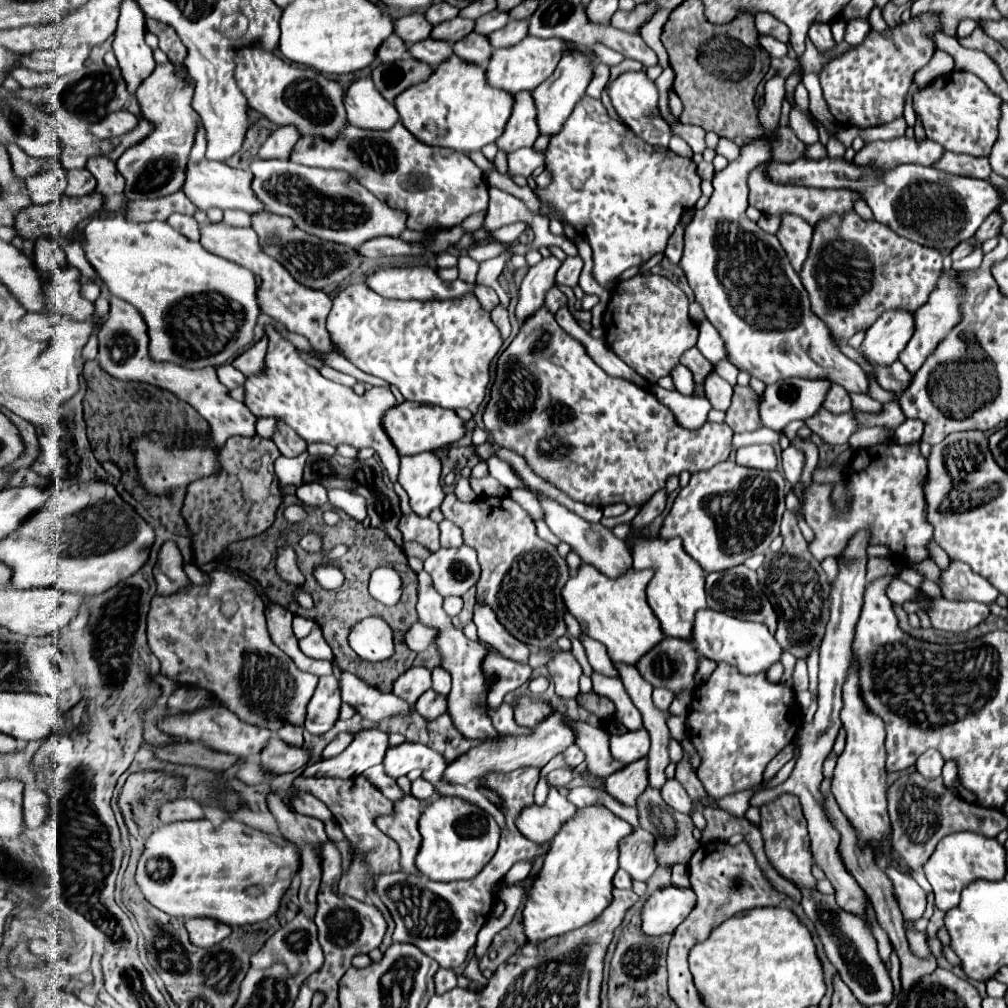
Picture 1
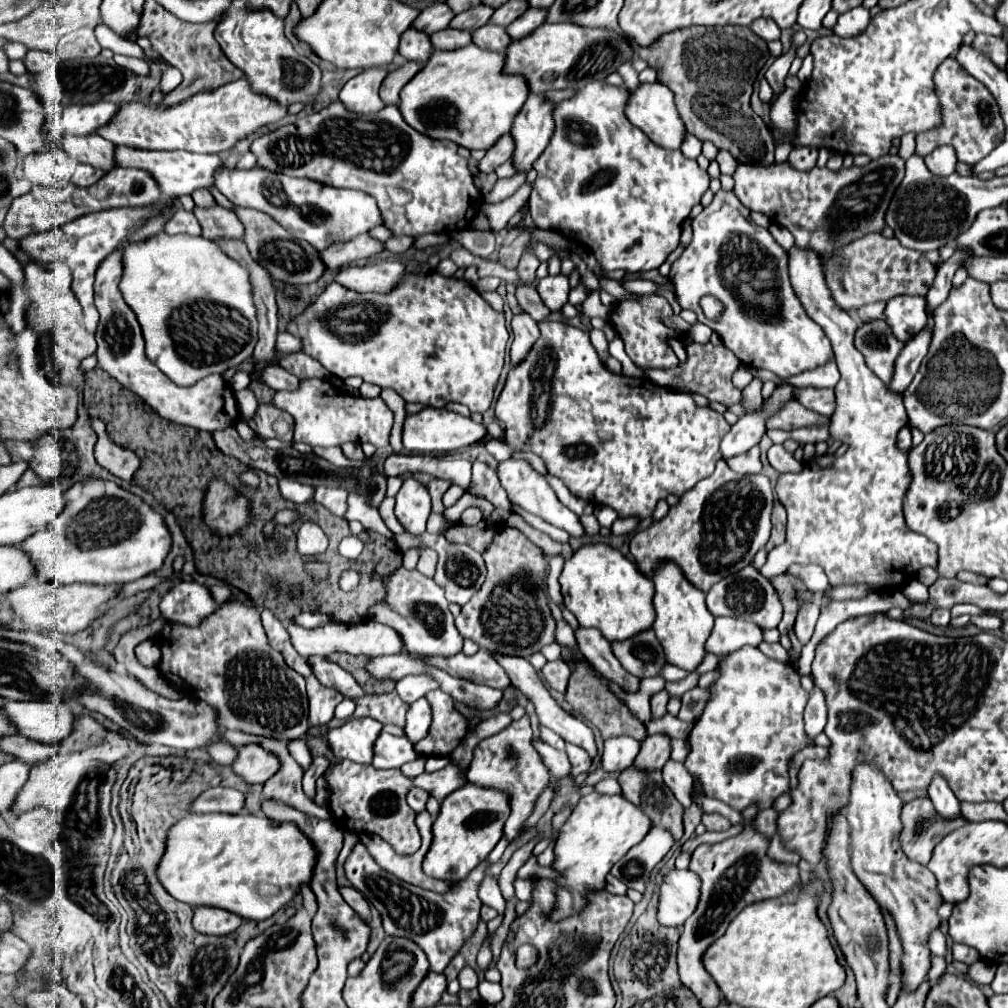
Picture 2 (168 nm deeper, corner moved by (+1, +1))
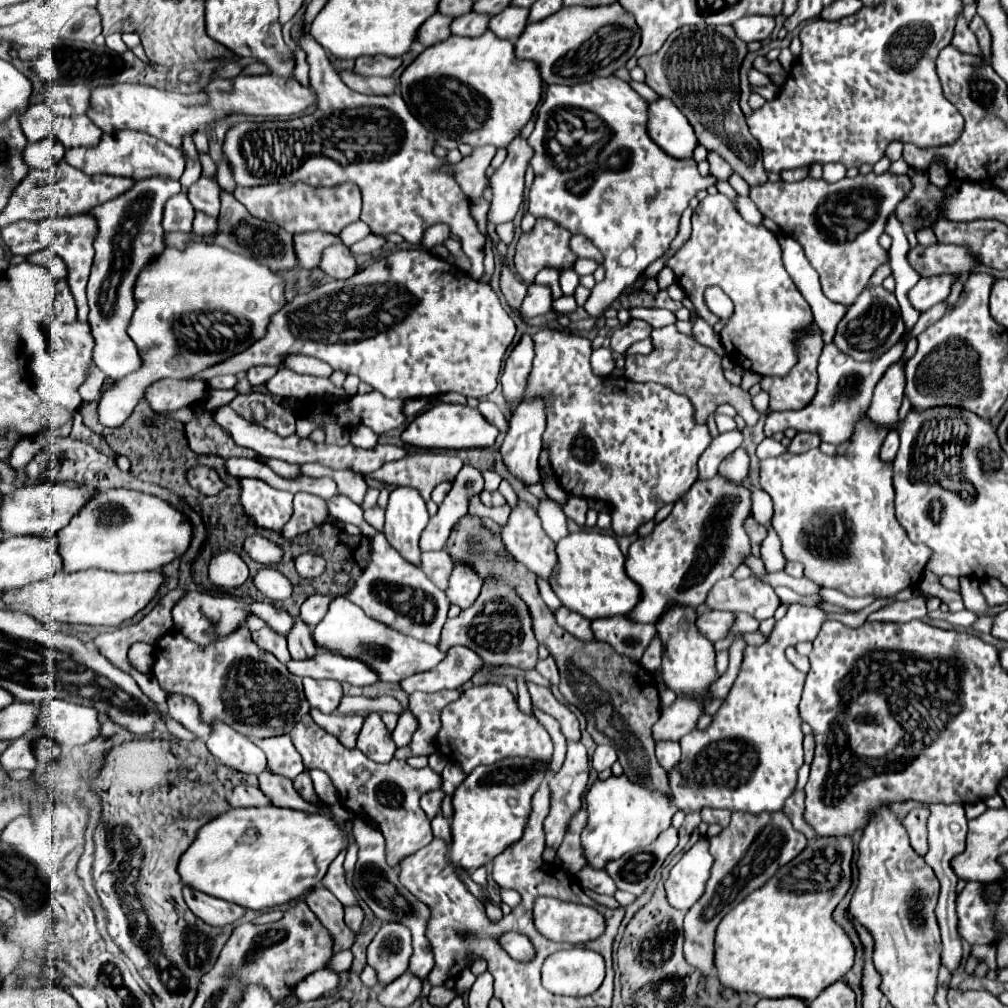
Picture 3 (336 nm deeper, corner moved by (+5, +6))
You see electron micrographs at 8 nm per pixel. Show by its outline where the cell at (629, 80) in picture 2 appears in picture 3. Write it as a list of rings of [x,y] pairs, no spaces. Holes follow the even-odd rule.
[[[631,80],[629,84],[631,84],[631,88],[633,88],[633,90],[635,90],[635,92],[637,92],[641,98],[645,98],[647,102],[657,100],[657,94],[655,94],[655,92],[653,92],[653,90],[651,90],[651,88],[645,84],[645,82],[633,82],[633,80]]]

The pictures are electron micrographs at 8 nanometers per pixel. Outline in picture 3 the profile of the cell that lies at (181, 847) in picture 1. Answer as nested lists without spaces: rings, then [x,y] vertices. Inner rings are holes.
[[[277,806],[229,808],[197,830],[193,844],[177,862],[177,874],[189,888],[247,910],[265,910],[299,898],[321,884],[327,866],[341,848],[347,848],[347,834],[325,814]]]

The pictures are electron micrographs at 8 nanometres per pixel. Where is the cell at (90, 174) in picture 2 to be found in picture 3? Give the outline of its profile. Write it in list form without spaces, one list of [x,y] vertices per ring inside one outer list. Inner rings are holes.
[[[121,130],[113,134],[103,134],[97,148],[73,148],[65,154],[67,164],[85,172],[85,174],[113,174],[113,176],[127,176],[133,180],[165,176],[179,180],[185,170],[185,156],[181,150],[157,140],[145,132]]]

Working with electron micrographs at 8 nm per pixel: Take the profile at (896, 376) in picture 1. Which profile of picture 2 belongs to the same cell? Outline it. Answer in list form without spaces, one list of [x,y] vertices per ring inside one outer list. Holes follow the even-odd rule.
[[[875,319],[861,323],[855,331],[855,347],[861,351],[865,365],[885,383],[889,381],[893,373],[893,361],[897,359],[897,353],[903,349],[905,343],[901,343],[887,321]]]

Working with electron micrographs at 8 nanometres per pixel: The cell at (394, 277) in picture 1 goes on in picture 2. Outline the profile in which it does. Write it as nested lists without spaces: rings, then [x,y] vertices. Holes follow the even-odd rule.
[[[379,261],[379,263],[367,263],[367,265],[347,265],[341,267],[335,275],[335,281],[347,289],[353,289],[357,293],[387,293],[397,285],[397,277],[403,273],[403,263],[399,261]]]

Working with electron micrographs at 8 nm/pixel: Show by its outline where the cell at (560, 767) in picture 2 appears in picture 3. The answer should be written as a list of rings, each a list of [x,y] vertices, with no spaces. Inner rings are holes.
[[[499,684],[473,686],[461,698],[441,712],[441,730],[437,734],[437,750],[459,762],[469,774],[481,764],[495,764],[509,756],[525,756],[543,764],[551,762],[553,742],[547,730],[531,716],[517,708],[515,696]]]

